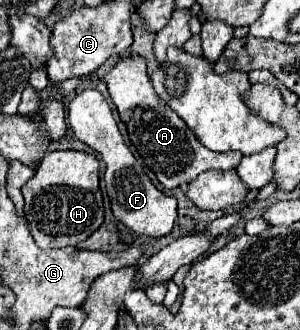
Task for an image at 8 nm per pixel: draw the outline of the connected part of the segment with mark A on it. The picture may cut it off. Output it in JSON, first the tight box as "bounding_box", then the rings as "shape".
{"bounding_box":[105,57,243,189],"shape":[[[141,57],[121,59],[111,69],[111,73],[105,75],[105,81],[107,81],[111,101],[115,103],[119,117],[127,125],[131,143],[135,145],[135,149],[139,151],[147,167],[157,175],[159,183],[165,189],[175,189],[175,187],[185,187],[203,171],[235,169],[243,155],[239,151],[219,153],[203,147],[193,135],[193,131],[179,119],[179,115],[155,95],[145,67],[147,65]]]}

